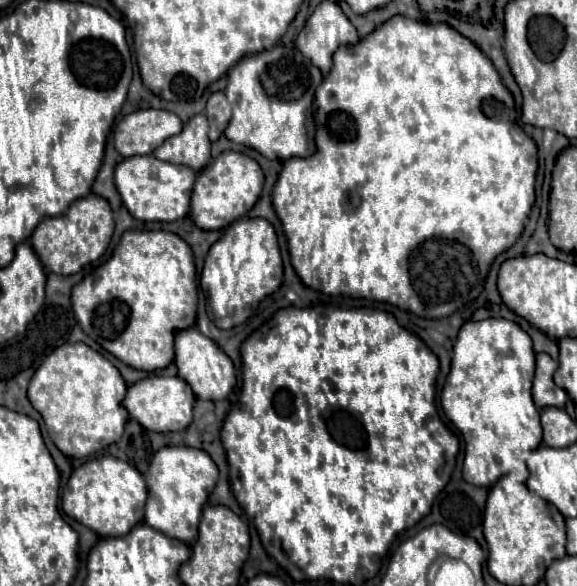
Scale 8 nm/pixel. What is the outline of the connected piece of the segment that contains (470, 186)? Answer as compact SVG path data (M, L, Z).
M393 16L367 38L353 46L339 46L333 68L315 92L315 144L317 152L309 158L291 158L283 164L273 188L273 208L283 224L291 264L301 282L323 294L343 294L393 304L419 318L445 318L461 310L483 292L483 284L493 260L509 250L523 232L525 220L535 202L537 146L515 120L511 93L501 82L493 62L457 30L447 24L427 24L405 16Z

